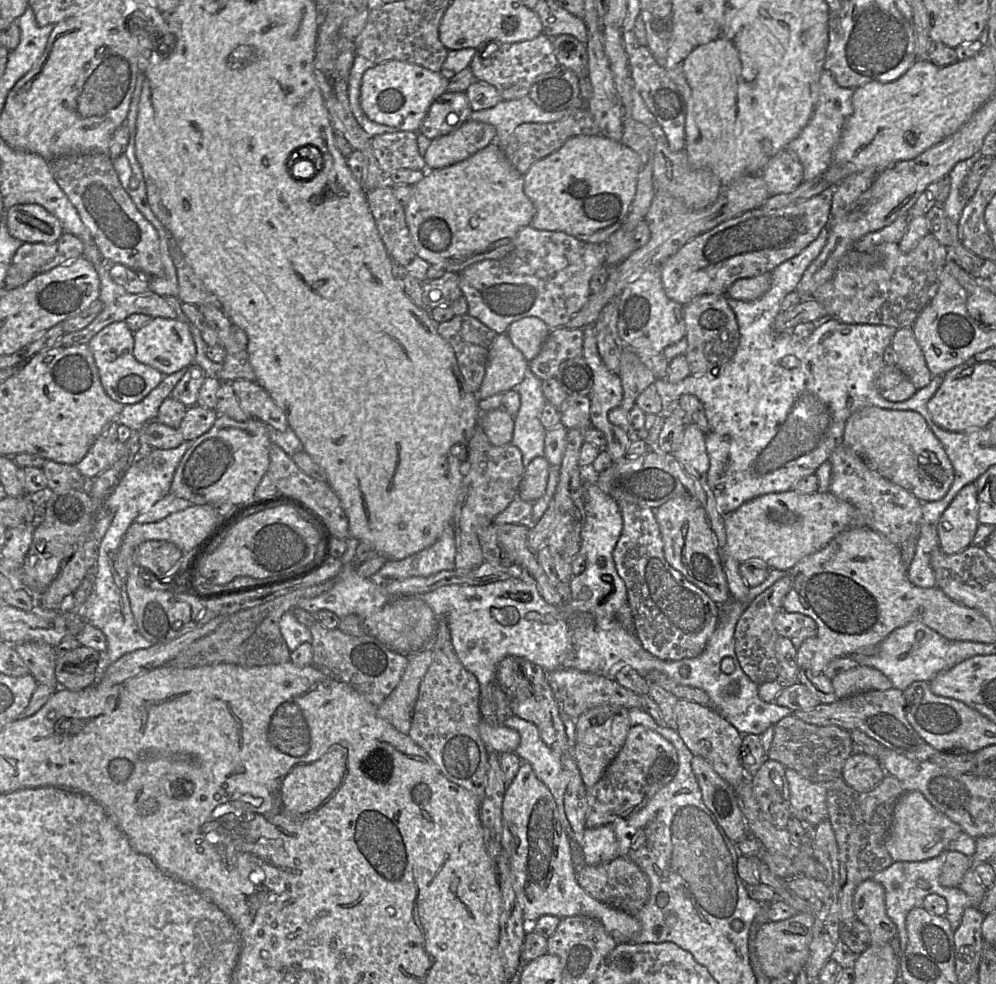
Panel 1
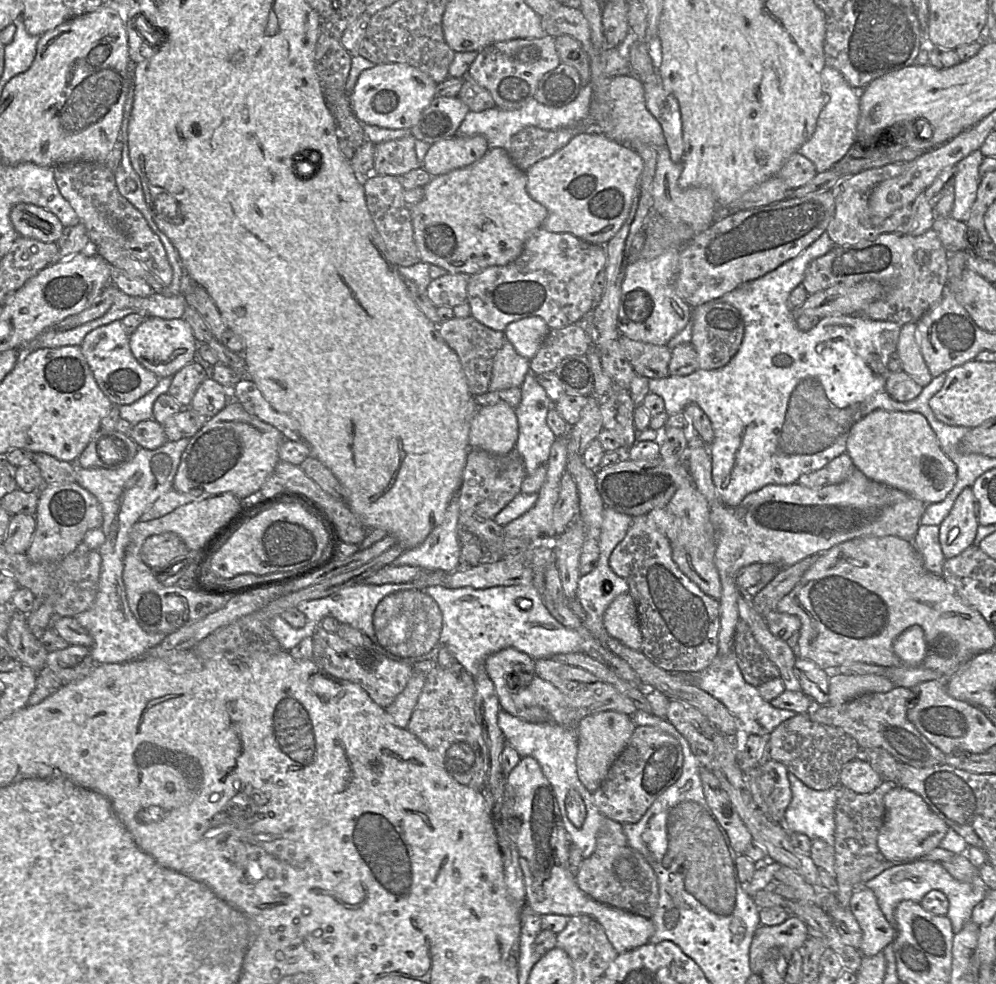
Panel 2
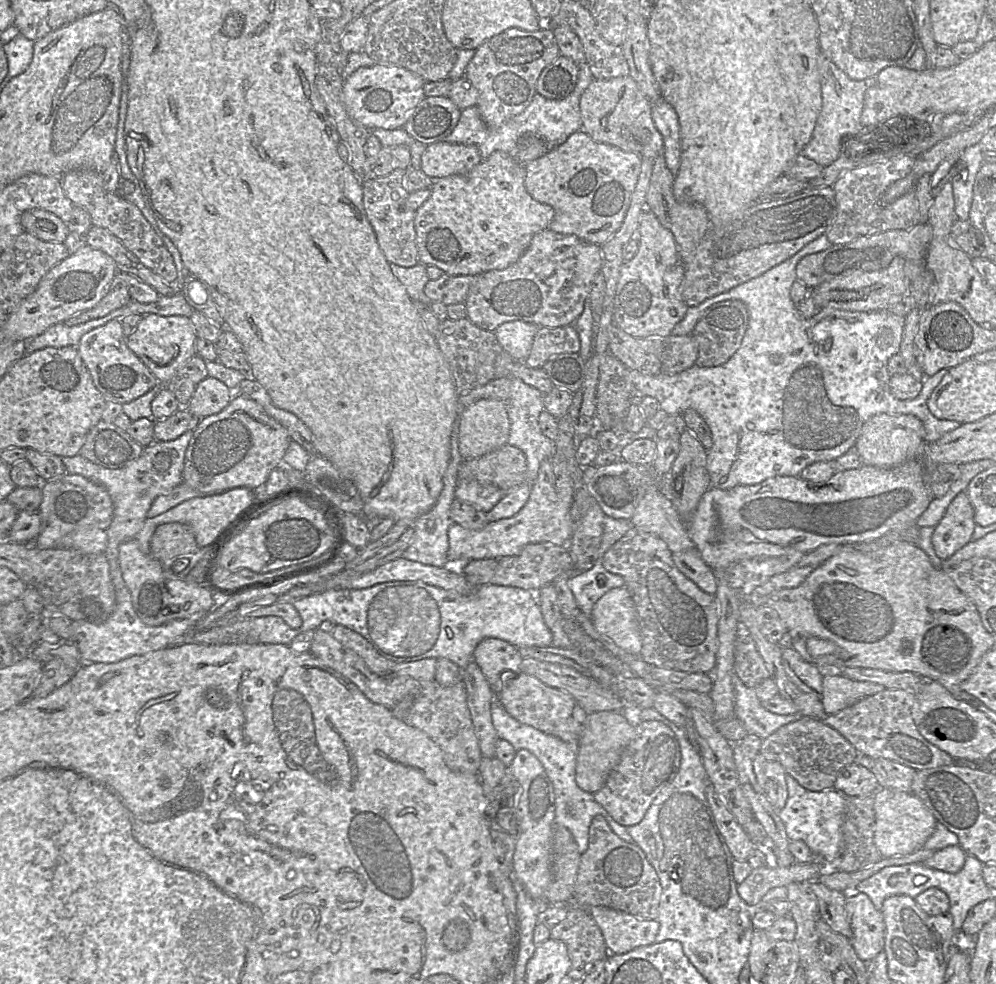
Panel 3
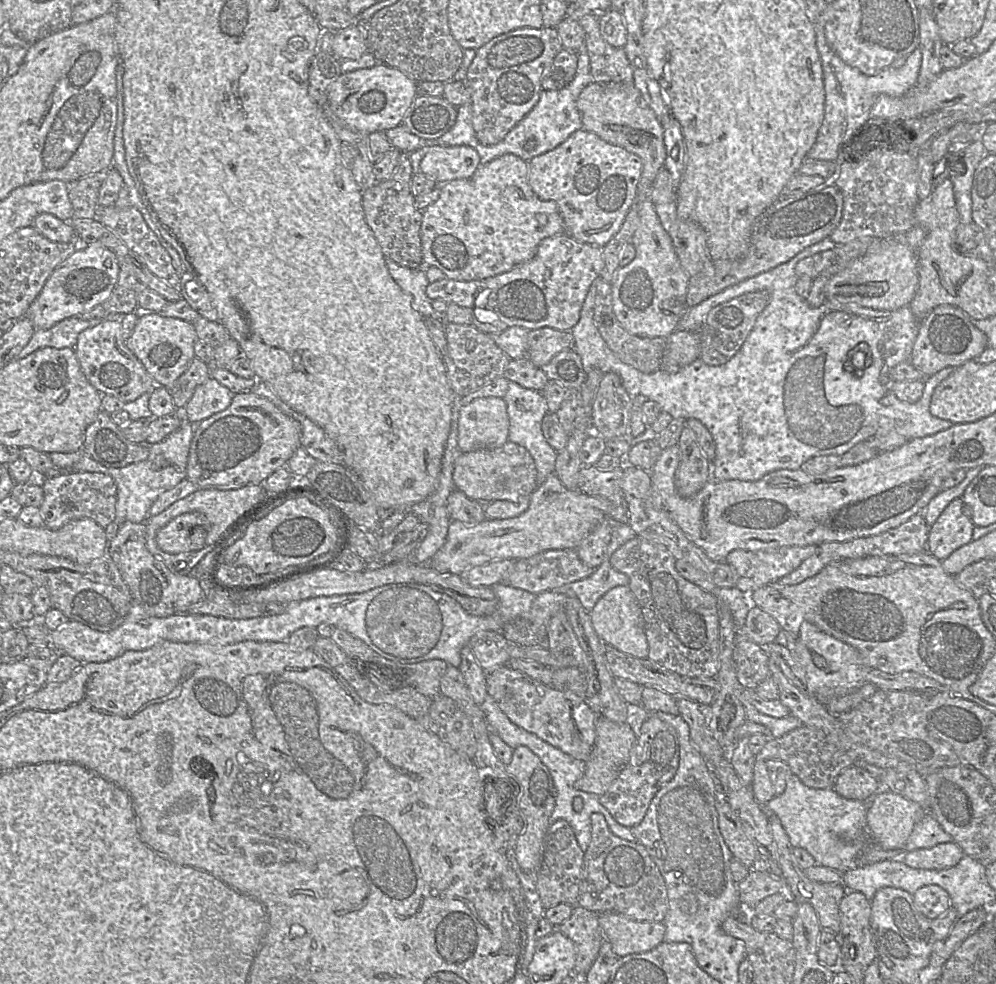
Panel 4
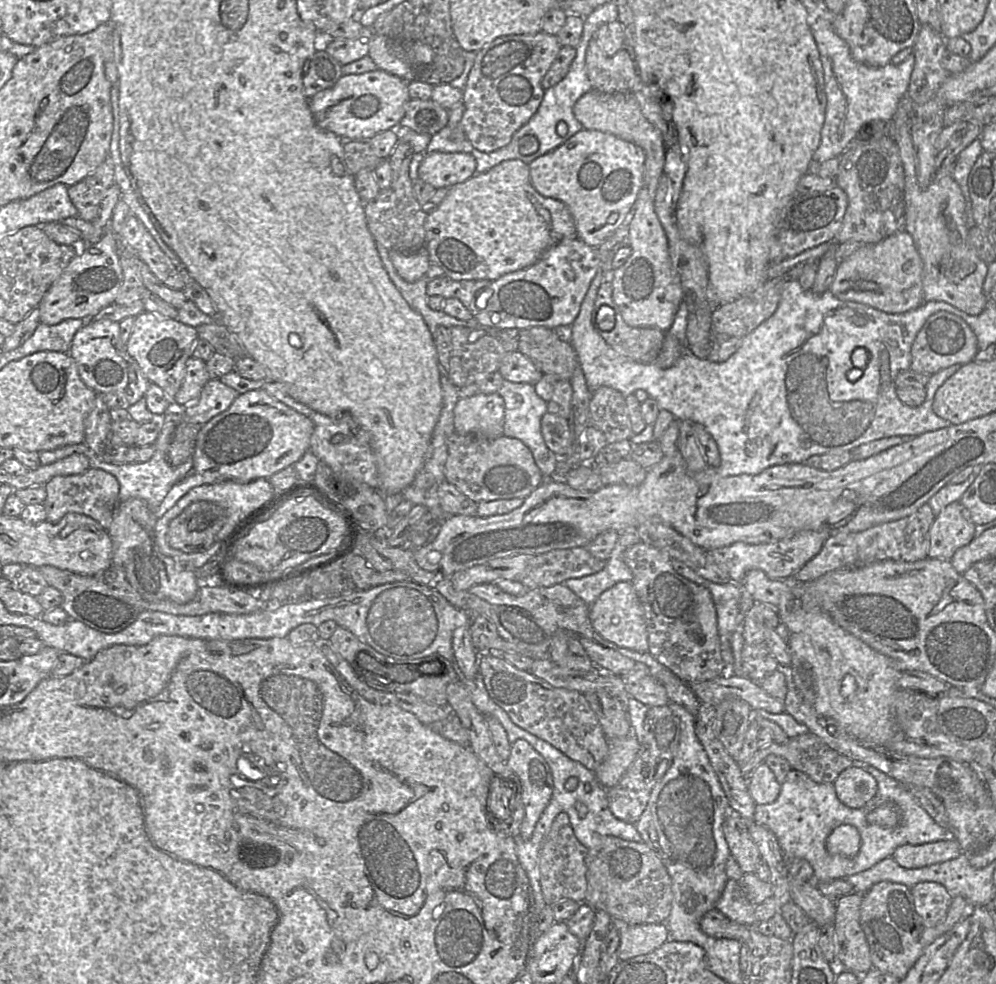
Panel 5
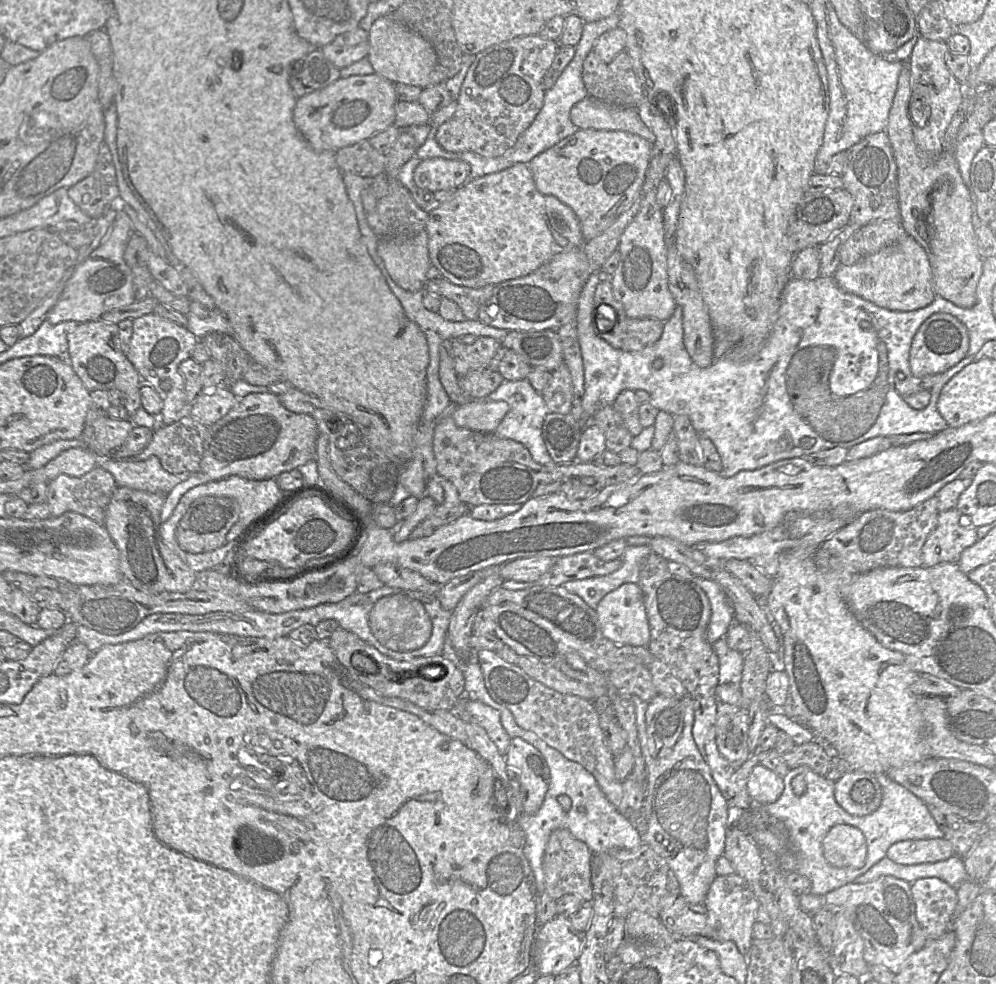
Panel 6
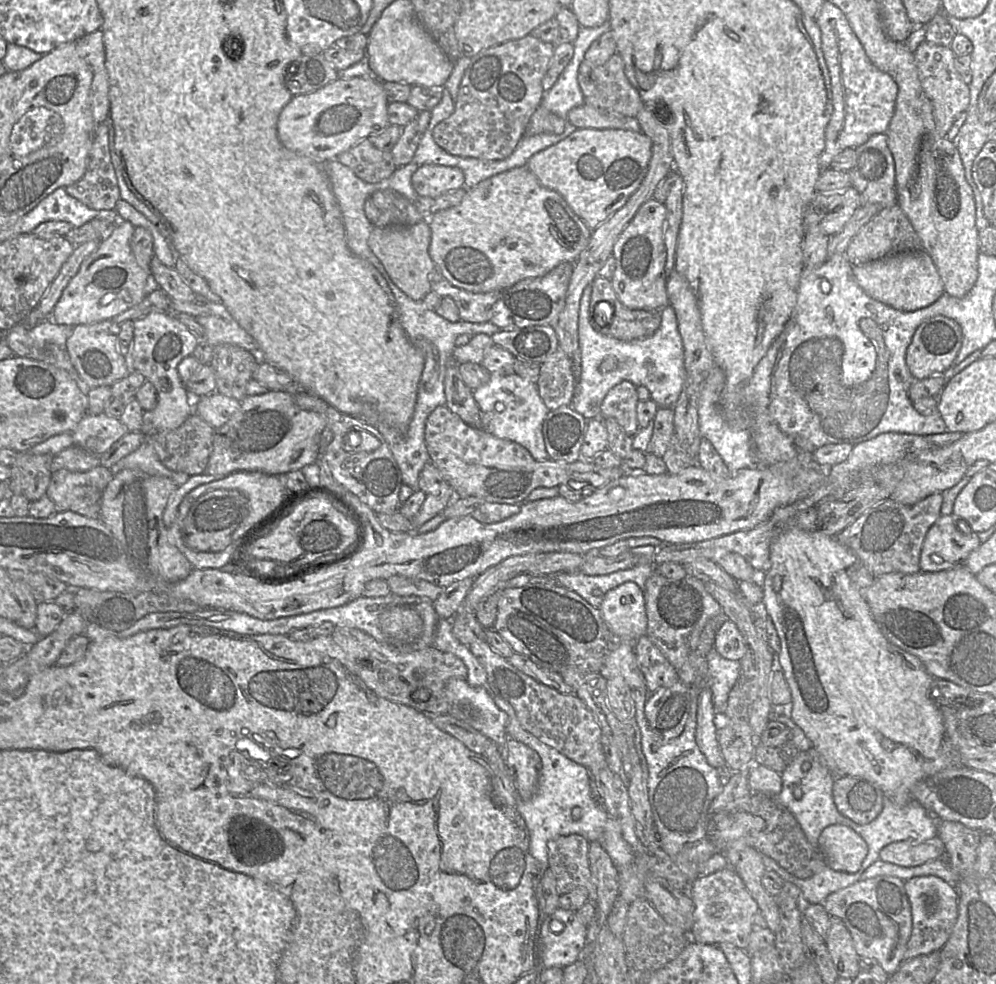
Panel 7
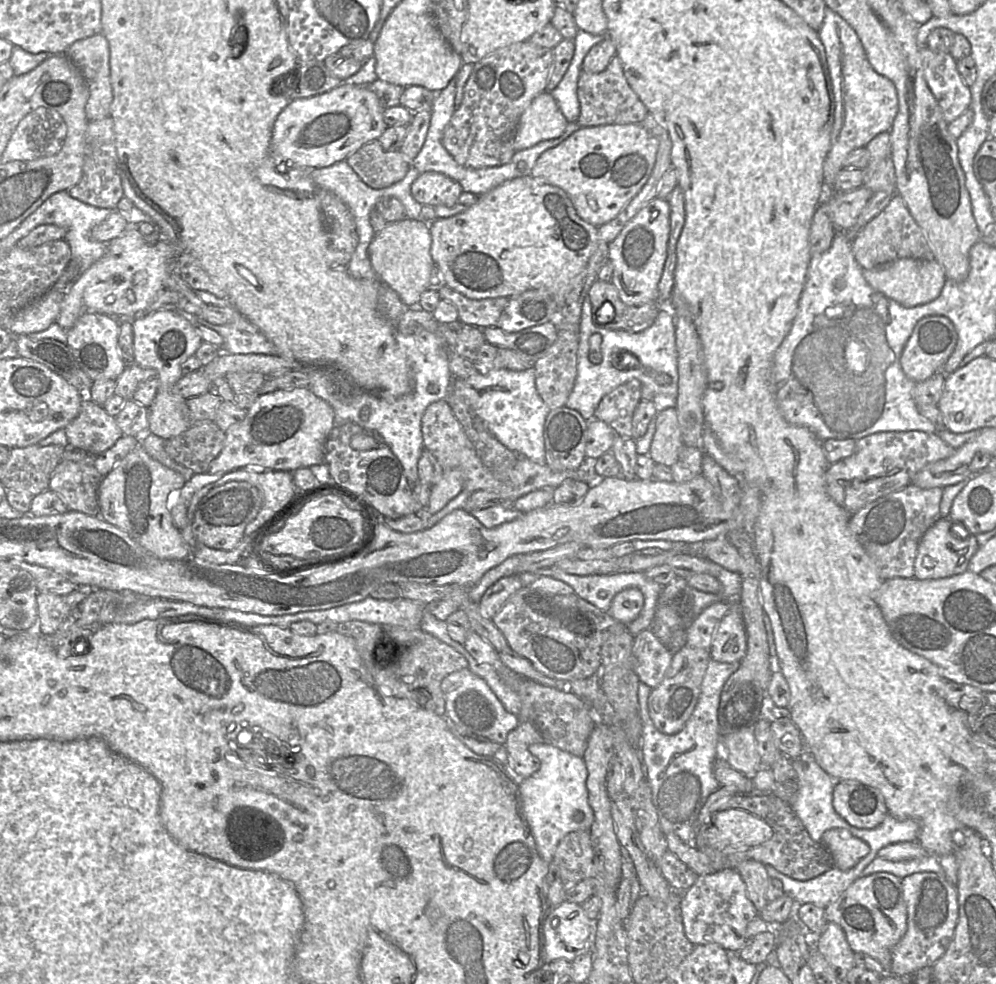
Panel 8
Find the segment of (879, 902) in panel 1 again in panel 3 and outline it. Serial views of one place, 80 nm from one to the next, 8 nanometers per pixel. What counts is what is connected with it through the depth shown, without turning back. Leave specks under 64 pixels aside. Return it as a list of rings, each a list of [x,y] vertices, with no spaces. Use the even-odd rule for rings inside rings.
[[[860,891],[845,893],[845,910],[853,935],[850,943],[857,956],[869,963],[884,949],[886,926],[883,915],[868,895]]]

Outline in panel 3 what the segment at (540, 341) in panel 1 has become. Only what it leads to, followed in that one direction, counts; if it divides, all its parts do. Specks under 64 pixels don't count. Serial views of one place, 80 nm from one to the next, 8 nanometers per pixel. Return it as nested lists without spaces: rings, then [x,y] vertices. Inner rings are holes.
[[[520,320],[506,322],[496,331],[496,337],[504,351],[516,361],[525,361],[530,354],[539,326]]]

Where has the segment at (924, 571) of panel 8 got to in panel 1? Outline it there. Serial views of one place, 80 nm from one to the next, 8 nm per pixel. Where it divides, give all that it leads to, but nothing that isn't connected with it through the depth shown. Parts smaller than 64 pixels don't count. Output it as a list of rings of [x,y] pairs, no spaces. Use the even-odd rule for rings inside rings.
[[[974,482],[958,492],[936,524],[940,549],[947,555],[966,549],[972,544],[979,524]]]

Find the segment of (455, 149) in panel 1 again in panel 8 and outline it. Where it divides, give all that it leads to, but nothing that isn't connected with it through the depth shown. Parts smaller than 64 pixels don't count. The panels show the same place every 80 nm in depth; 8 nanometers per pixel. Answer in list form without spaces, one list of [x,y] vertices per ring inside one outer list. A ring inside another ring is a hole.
[[[435,171],[420,173],[411,185],[414,199],[421,205],[452,206],[463,189],[454,179]]]

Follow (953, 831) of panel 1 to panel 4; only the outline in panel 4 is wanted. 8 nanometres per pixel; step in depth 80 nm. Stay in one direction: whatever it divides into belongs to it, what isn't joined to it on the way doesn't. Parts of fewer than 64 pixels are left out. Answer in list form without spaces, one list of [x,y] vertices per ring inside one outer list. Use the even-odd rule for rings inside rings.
[[[885,791],[874,794],[868,801],[863,802],[870,803],[866,814],[866,822],[871,839],[884,850],[902,849],[905,846],[915,824],[927,813],[927,810],[918,803],[915,803],[895,792]]]

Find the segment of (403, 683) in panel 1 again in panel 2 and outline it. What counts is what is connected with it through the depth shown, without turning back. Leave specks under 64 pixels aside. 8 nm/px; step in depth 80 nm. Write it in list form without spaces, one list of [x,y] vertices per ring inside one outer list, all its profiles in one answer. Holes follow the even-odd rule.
[[[414,671],[405,688],[397,695],[394,701],[385,708],[391,722],[400,728],[406,728],[412,711],[423,688],[427,674]]]

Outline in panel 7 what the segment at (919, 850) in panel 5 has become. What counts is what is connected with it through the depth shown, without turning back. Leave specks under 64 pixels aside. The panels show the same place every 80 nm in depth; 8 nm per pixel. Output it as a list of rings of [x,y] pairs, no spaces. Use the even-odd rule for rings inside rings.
[[[938,838],[929,841],[898,841],[885,846],[879,854],[882,861],[896,865],[919,866],[927,861],[942,858],[945,848]]]

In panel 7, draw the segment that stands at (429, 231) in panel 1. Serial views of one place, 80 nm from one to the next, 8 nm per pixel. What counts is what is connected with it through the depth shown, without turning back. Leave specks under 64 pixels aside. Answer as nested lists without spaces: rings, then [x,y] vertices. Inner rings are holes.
[[[528,166],[517,167],[467,189],[462,201],[428,218],[432,232],[429,254],[453,286],[473,293],[501,291],[517,282],[541,277],[563,262],[575,263],[588,245],[592,230],[556,191],[544,187]]]

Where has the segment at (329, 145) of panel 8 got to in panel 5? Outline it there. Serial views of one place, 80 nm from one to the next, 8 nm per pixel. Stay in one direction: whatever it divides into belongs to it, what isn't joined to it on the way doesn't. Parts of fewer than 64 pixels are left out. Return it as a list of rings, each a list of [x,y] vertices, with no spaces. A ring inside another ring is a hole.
[[[377,69],[362,74],[342,75],[330,88],[309,99],[317,124],[344,140],[370,140],[377,133],[397,128],[410,99],[408,83],[396,75]]]

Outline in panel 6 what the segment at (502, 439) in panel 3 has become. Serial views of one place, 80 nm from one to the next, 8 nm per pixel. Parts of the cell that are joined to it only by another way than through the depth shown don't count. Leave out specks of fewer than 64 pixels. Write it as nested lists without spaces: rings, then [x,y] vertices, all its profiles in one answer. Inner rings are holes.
[[[480,398],[471,399],[462,405],[453,405],[450,415],[460,427],[481,433],[494,433],[508,411],[509,405],[504,401]]]

